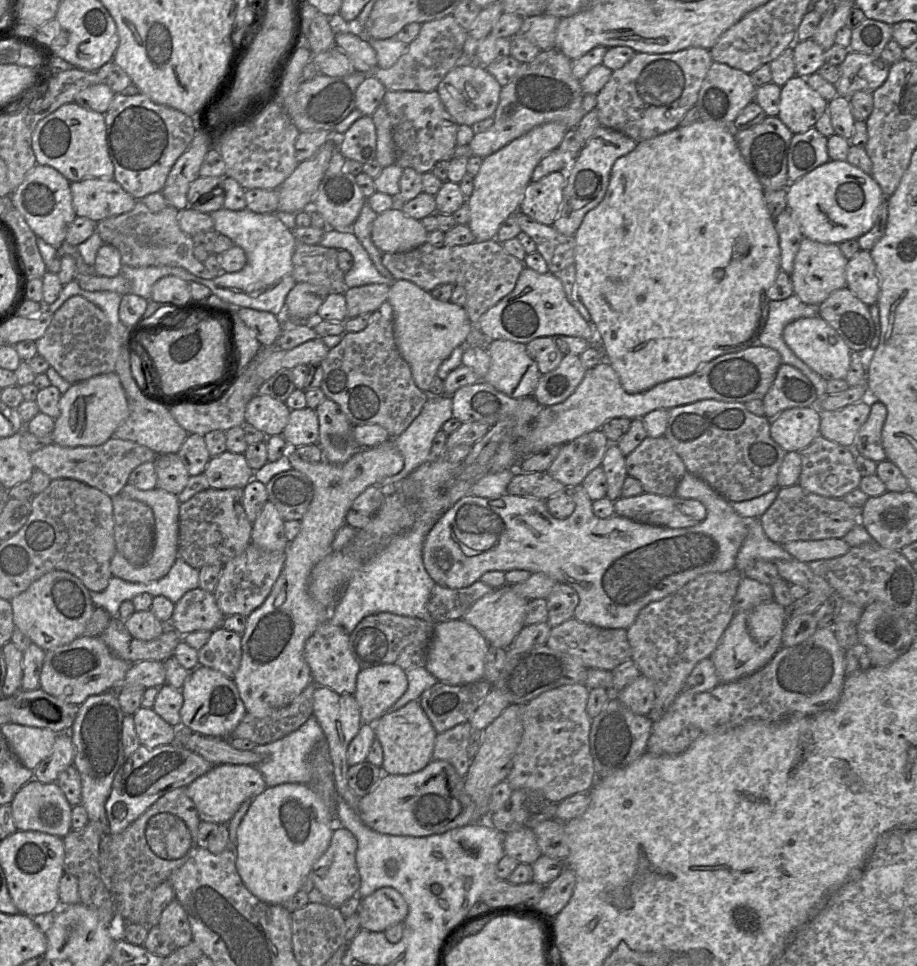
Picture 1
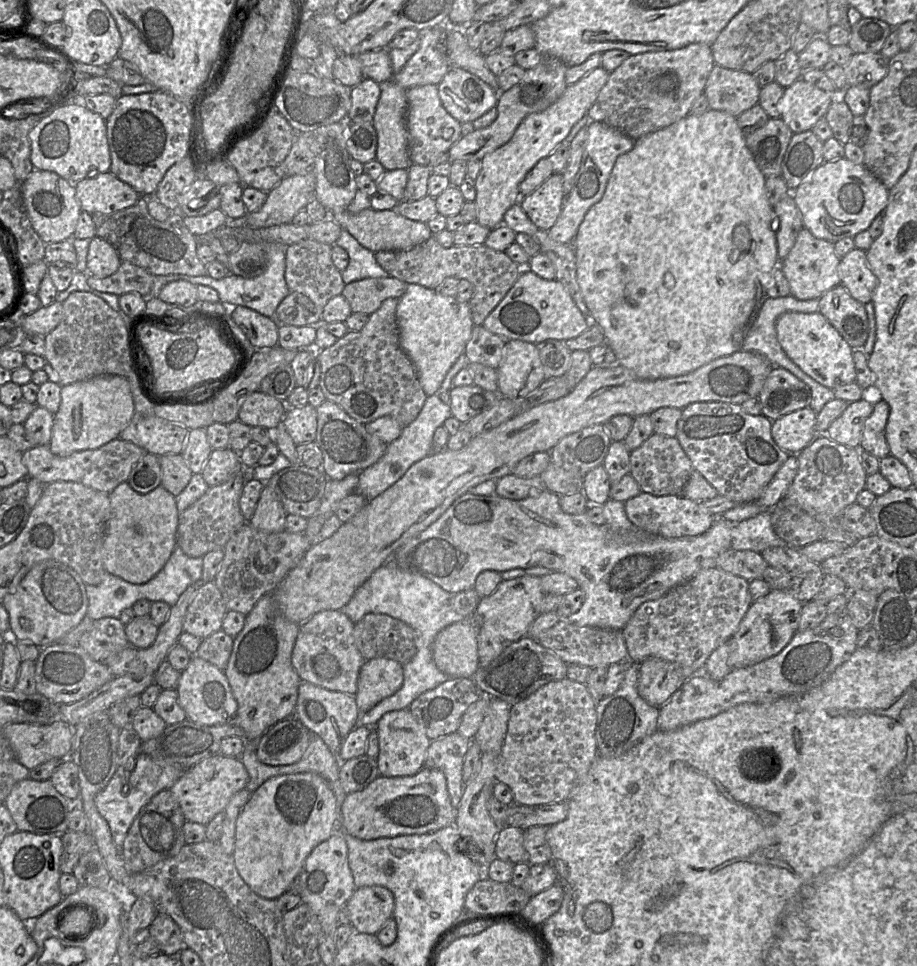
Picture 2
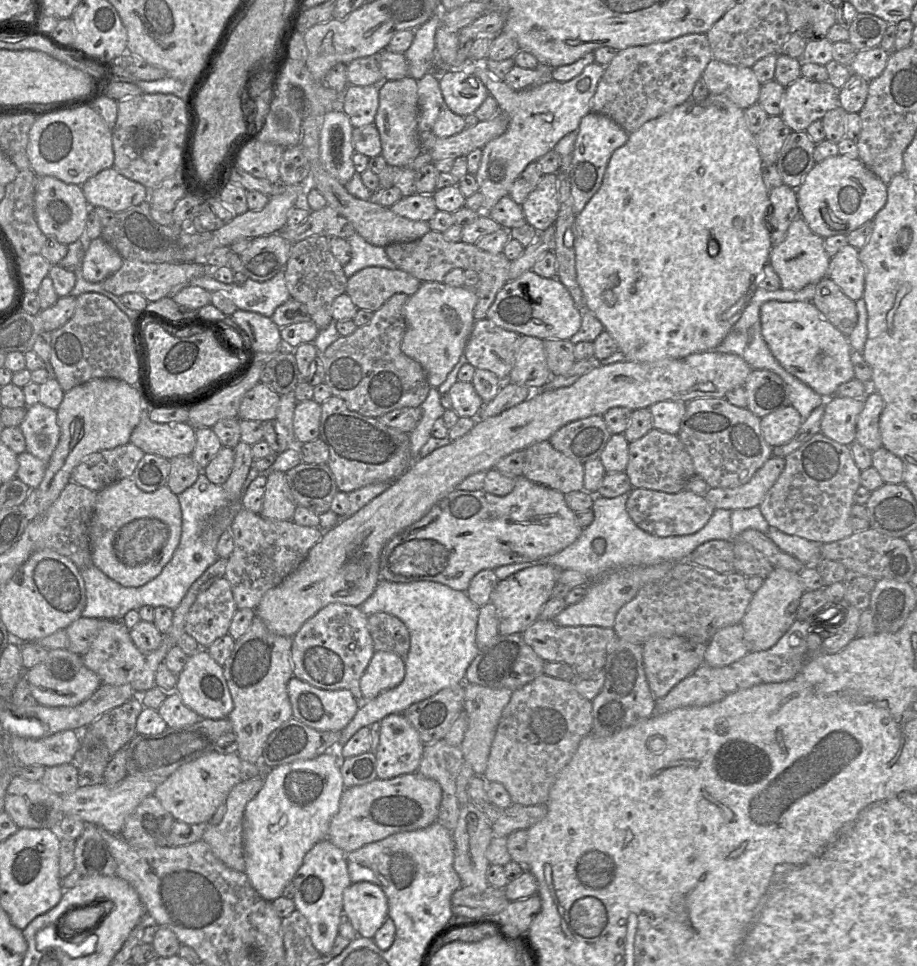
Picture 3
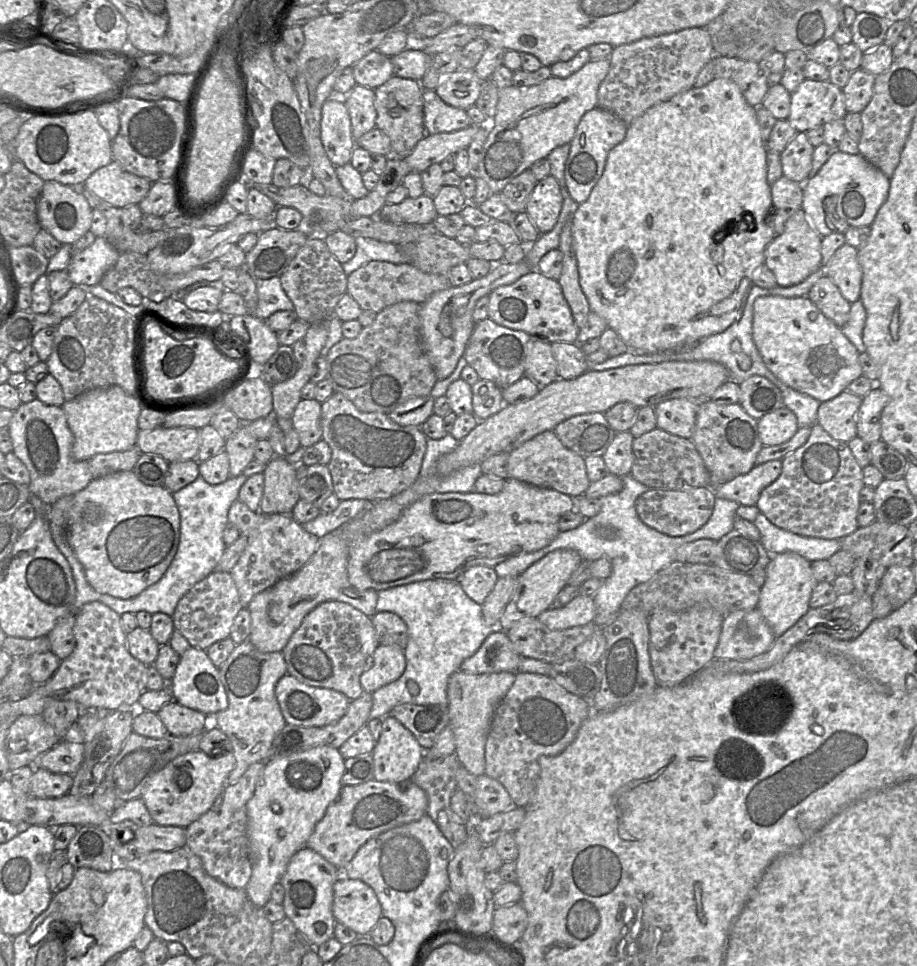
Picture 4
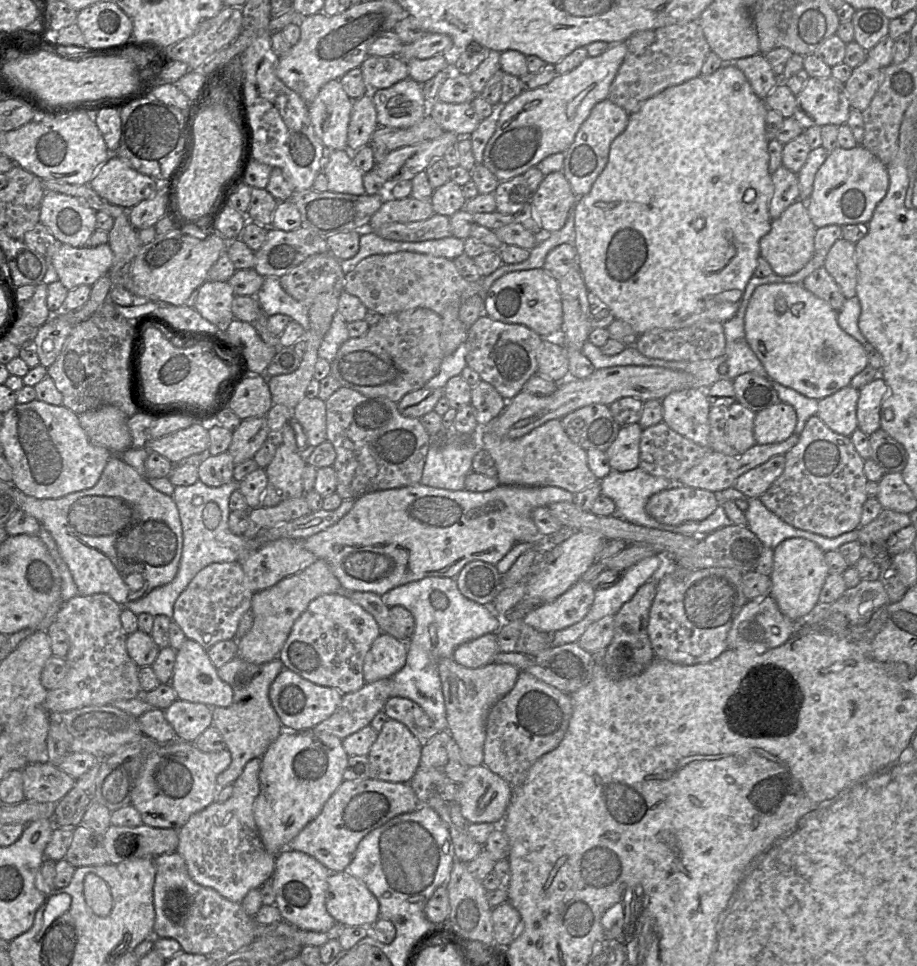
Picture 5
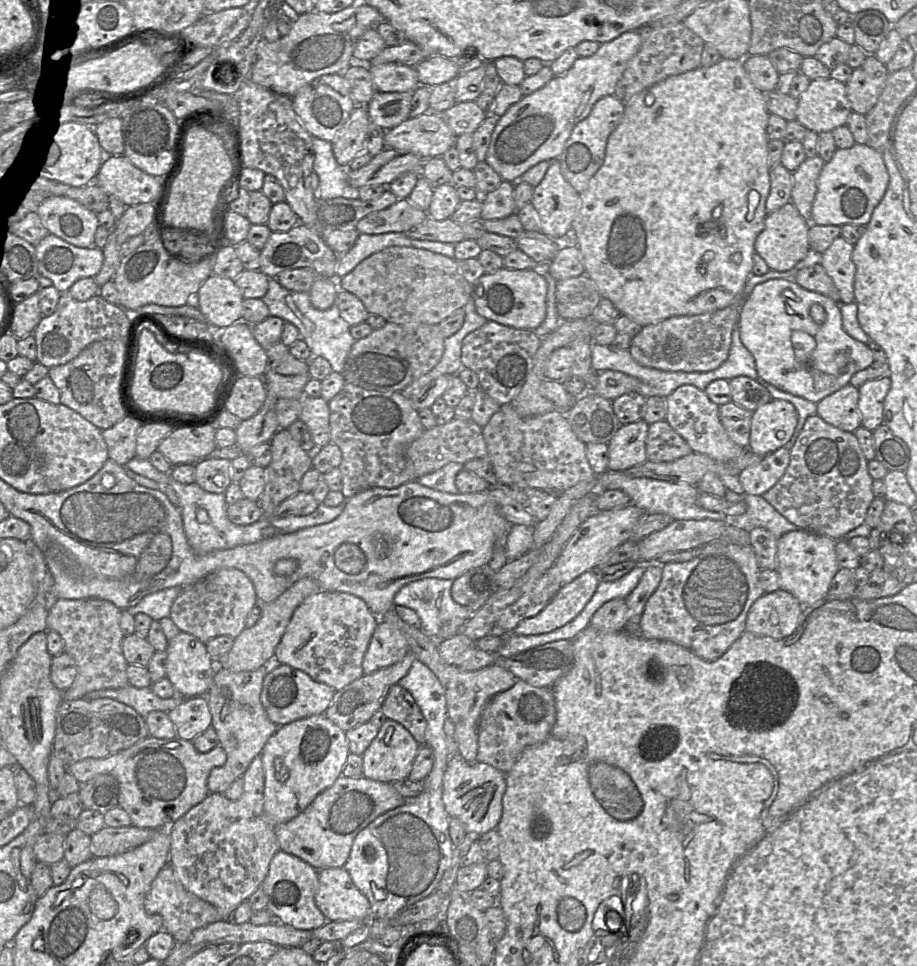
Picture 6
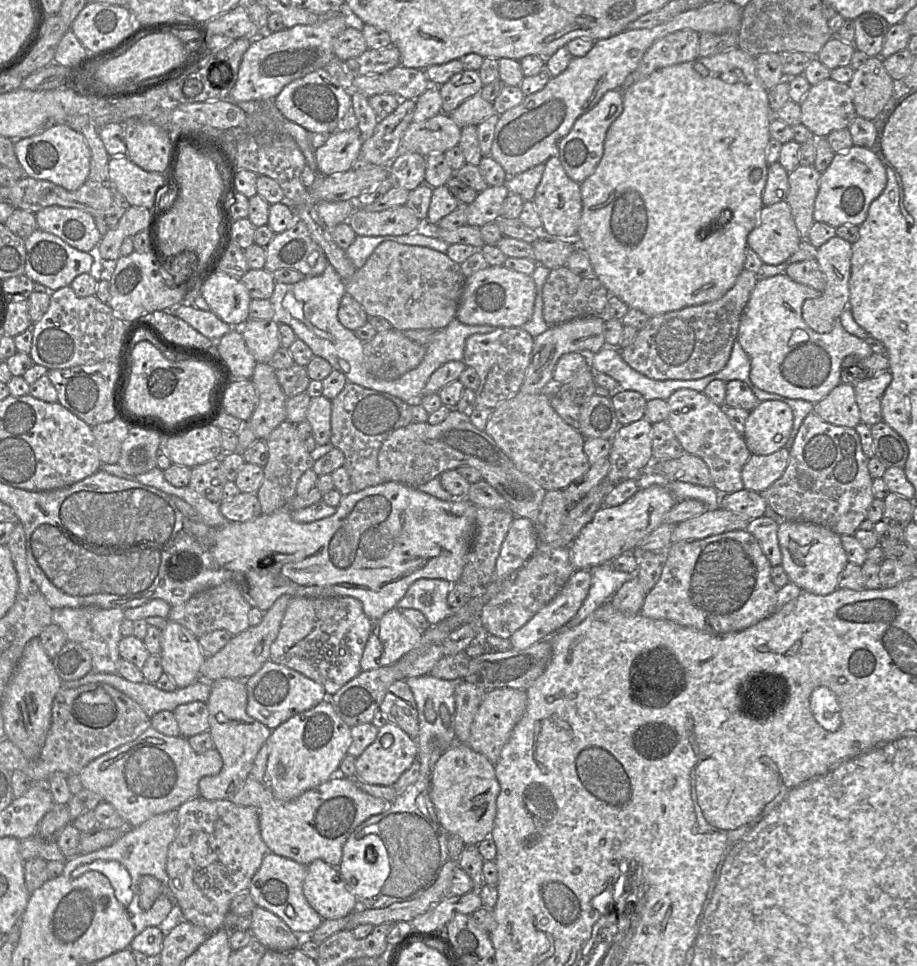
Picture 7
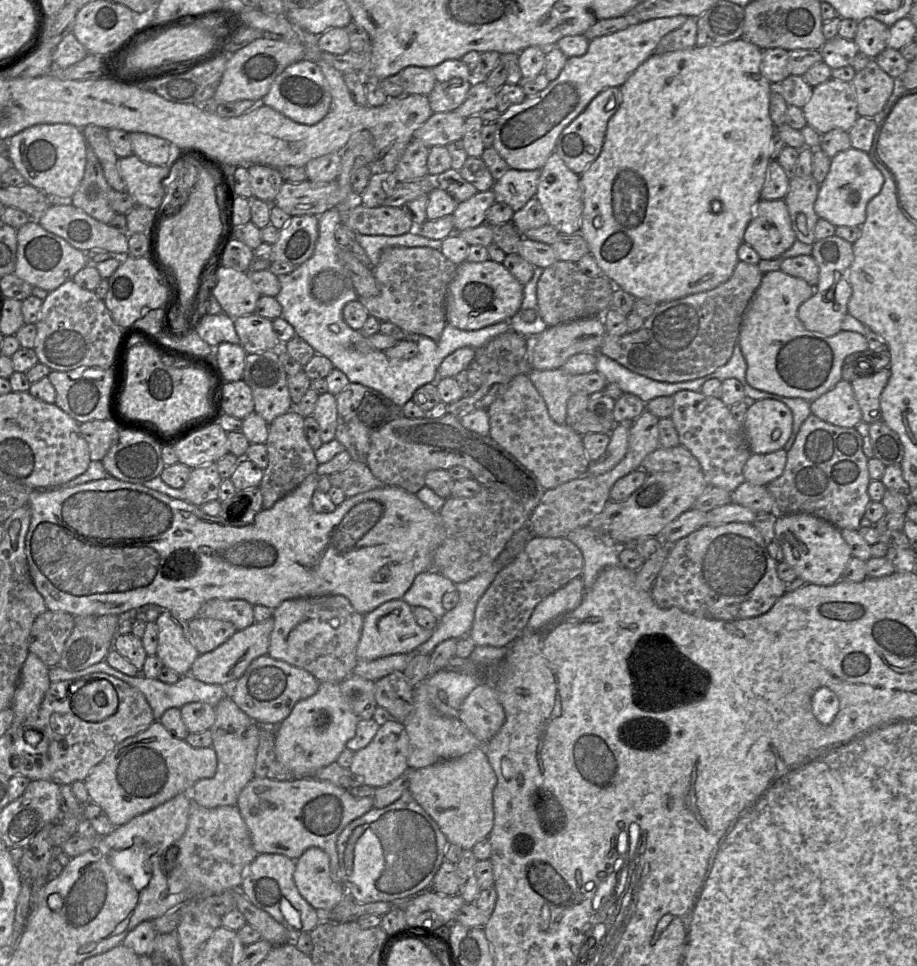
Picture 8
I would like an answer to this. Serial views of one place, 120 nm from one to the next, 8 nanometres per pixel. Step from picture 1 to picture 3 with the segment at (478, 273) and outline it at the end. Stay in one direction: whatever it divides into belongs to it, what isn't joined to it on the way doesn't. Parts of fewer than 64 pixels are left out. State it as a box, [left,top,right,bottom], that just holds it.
[385,231,511,319]

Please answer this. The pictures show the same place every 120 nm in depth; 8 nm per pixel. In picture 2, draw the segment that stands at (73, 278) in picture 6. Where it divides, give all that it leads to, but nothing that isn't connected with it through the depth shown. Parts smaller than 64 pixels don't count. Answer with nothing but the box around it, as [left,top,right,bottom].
[87,236,121,278]

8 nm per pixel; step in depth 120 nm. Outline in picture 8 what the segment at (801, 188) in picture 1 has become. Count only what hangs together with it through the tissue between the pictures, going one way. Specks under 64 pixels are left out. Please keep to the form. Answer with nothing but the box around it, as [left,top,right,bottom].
[815,147,884,227]

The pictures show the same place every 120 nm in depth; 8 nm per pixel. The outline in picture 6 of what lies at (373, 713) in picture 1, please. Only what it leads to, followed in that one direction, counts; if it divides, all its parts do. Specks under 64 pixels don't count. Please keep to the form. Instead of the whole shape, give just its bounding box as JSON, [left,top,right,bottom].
[363,621,409,675]

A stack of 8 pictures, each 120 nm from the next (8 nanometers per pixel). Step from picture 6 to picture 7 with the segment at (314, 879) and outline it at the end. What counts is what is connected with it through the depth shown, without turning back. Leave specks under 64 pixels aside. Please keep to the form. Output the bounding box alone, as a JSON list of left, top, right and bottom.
[248,852,322,936]

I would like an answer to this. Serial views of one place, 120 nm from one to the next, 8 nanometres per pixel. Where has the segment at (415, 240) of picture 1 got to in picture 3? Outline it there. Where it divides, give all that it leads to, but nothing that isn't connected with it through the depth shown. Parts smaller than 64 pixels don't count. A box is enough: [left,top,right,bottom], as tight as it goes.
[301,116,430,247]

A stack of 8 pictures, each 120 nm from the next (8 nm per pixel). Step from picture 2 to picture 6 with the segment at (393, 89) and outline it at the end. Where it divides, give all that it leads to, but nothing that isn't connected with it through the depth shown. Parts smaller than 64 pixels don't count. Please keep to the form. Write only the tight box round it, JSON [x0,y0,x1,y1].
[365,91,412,130]

